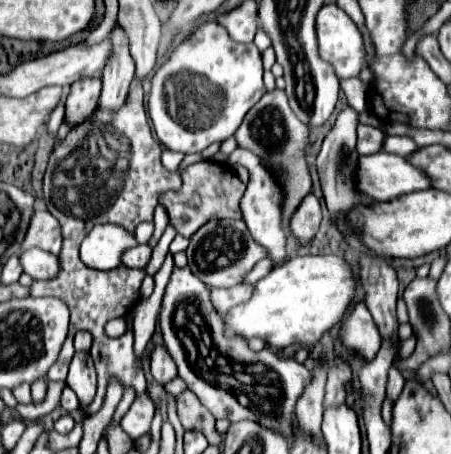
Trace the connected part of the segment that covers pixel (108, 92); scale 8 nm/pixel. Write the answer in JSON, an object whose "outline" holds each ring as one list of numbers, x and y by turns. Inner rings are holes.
{"outline":[[119,28,113,30,113,44,115,44,115,60,111,60,111,64,107,64,107,68,103,70,101,76,103,90,99,98,99,108,109,112,117,112,125,104,129,84,135,74,135,64,131,60,129,42,125,40,123,30]]}

